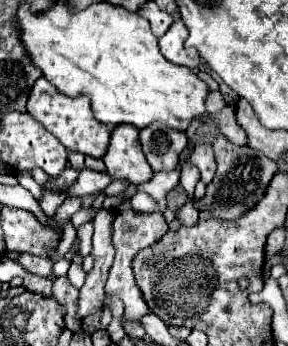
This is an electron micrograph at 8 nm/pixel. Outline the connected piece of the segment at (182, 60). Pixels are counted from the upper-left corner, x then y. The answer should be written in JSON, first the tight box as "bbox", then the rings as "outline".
{"bbox":[159,20,199,68],"outline":[[[181,20],[173,22],[171,28],[159,38],[161,54],[175,64],[181,64],[187,68],[197,68],[199,66],[199,54],[197,54],[197,50],[187,50],[183,46],[185,38],[187,38],[185,24]]]}

